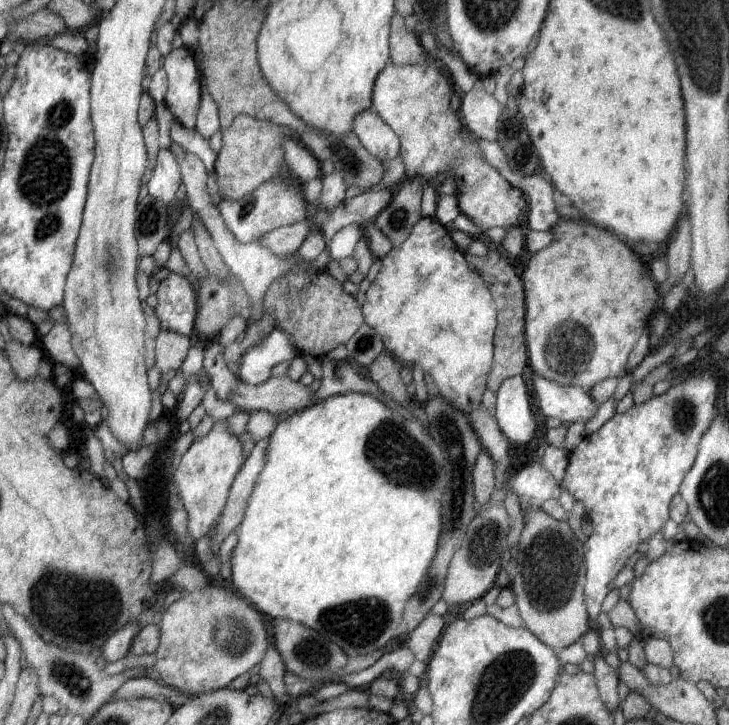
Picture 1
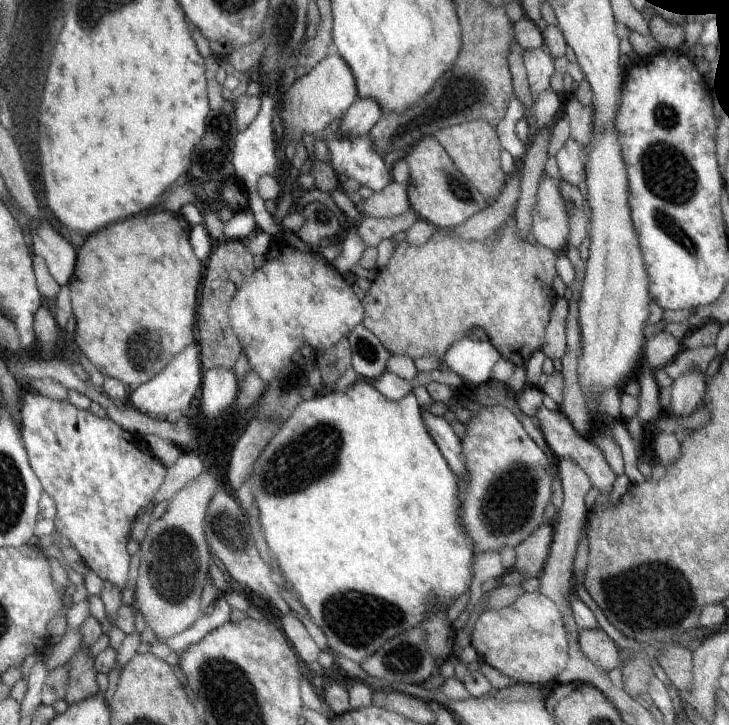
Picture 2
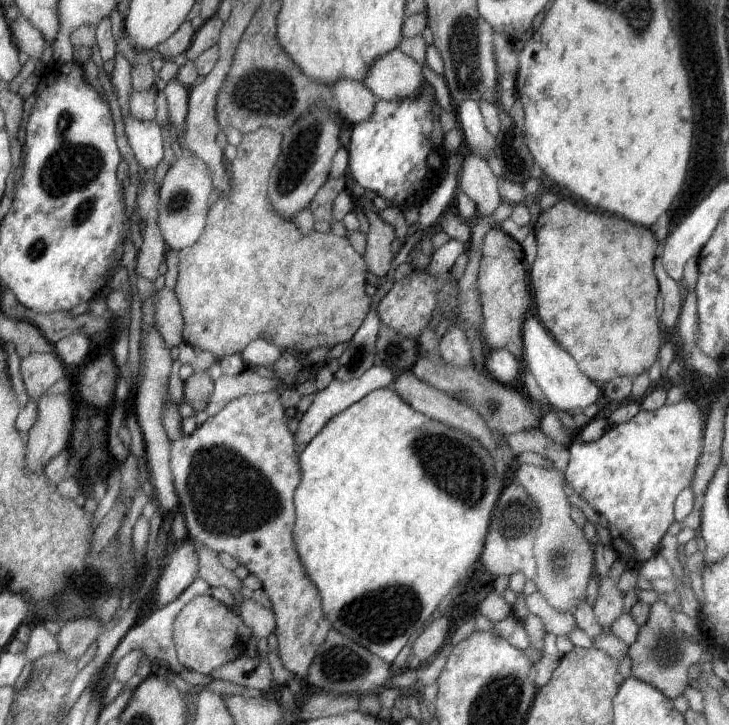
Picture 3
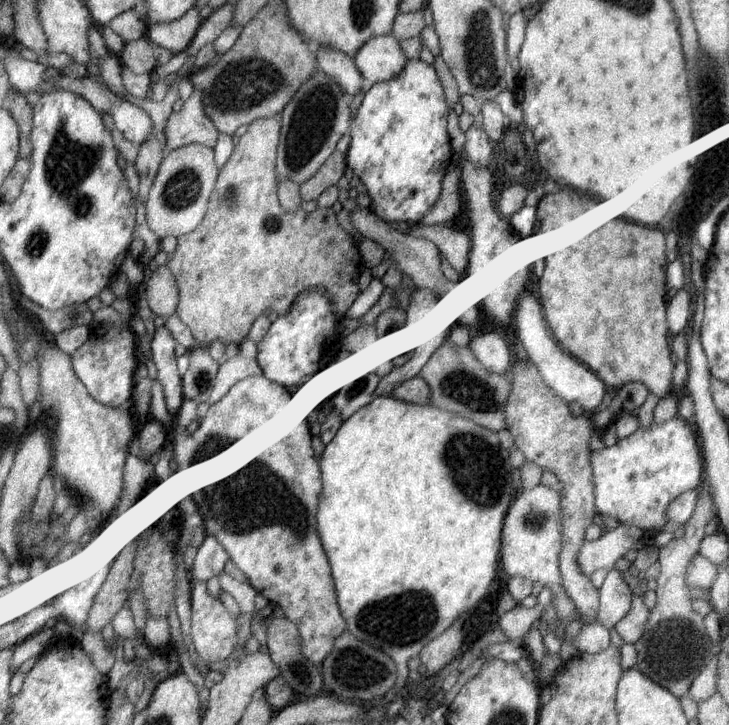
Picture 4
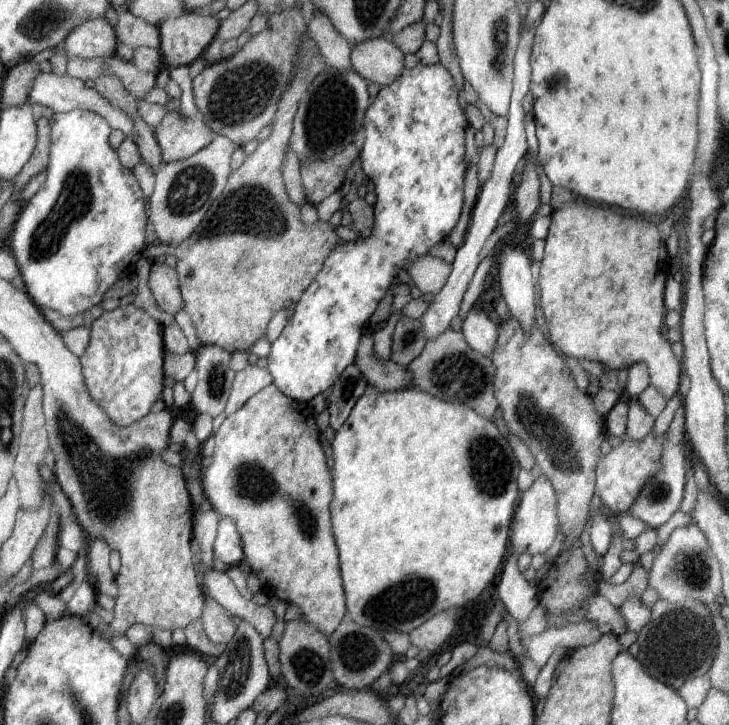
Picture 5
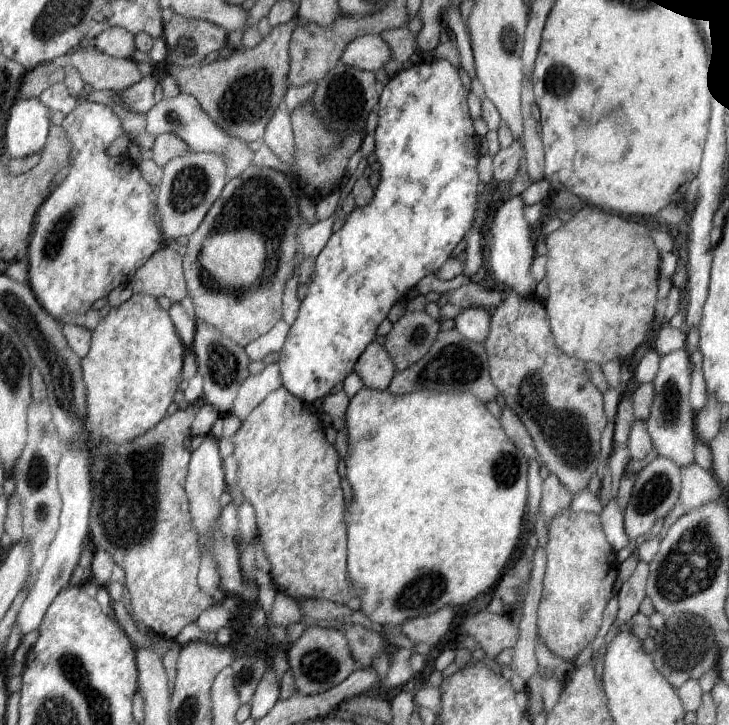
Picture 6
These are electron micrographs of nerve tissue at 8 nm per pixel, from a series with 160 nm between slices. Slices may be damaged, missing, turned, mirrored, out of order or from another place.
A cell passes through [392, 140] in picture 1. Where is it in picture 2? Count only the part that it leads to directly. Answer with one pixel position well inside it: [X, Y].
[363, 113]

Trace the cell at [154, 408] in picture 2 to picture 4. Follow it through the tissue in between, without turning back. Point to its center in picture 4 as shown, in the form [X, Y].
[573, 381]

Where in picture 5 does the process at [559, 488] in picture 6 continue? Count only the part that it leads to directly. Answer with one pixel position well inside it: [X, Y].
[535, 524]

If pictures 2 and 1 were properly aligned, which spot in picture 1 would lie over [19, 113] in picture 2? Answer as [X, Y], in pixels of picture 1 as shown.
[709, 113]

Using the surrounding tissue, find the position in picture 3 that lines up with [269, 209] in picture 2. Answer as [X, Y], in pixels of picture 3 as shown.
[459, 209]

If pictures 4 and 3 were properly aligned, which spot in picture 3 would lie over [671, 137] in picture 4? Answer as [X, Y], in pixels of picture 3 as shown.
[674, 142]

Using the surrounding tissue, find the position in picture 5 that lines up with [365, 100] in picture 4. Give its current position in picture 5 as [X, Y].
[370, 107]

